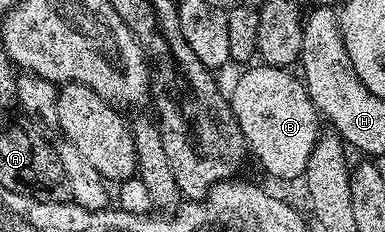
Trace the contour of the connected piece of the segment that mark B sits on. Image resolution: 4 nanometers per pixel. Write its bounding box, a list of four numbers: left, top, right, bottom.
[228,62,323,177]

